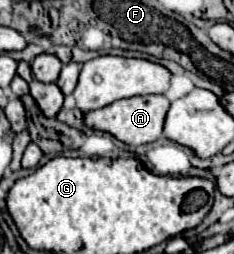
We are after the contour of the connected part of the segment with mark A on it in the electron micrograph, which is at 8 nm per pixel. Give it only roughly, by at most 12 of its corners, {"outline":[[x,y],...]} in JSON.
{"outline":[[165,96],[85,112],[83,124],[137,146],[161,138]]}

